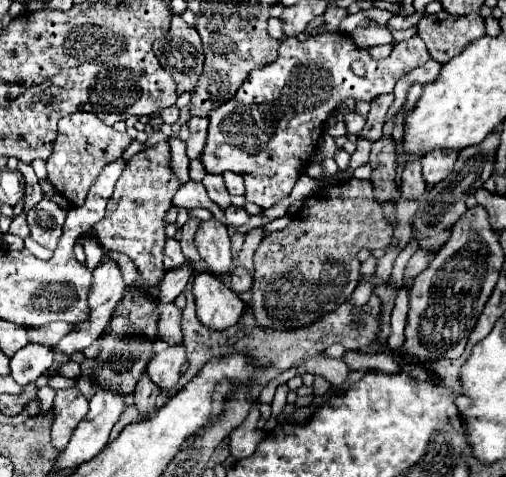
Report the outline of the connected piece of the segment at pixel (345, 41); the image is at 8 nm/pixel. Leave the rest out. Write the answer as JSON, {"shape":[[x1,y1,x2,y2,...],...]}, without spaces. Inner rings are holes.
{"shape":[[340,32,308,36,302,40,296,36,290,36,290,38,282,40,278,52,280,54,278,54,276,62,272,62,270,66,266,66,262,70,254,70,250,74,250,78,246,78,246,82,240,86,240,90,236,92,236,96,232,100,228,100,226,104,222,104,220,108,210,112,206,150,200,156,206,172,210,172,210,174,224,174,226,170,242,174,246,180,248,202,254,202,262,208,272,208,274,204,278,204,280,200,290,196,290,192,300,176,300,170,308,164,305,158,308,158,317,148,318,138,324,130,328,116,344,100,352,98,356,102,360,102,360,100,372,102,376,96,392,92,396,82,402,76,406,76,416,66,422,66,430,58,428,48,426,48,426,44,422,44,422,38,418,34,409,40,394,44,392,54,382,62,372,60,368,50,358,50,354,46,354,42,350,40,350,36,340,34],[354,60,364,62,364,66,366,66,364,78,358,78,352,72,350,66]]}

